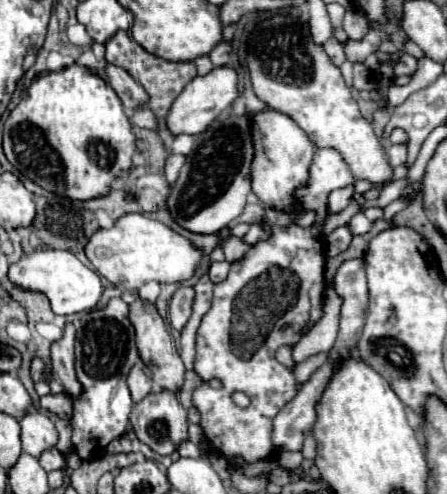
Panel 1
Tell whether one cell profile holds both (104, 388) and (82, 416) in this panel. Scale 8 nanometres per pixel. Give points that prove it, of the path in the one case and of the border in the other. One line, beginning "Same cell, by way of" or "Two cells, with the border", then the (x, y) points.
Same cell, by way of (90, 415)

